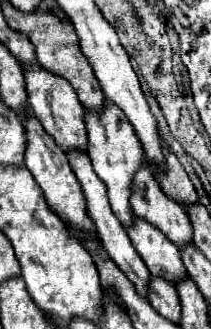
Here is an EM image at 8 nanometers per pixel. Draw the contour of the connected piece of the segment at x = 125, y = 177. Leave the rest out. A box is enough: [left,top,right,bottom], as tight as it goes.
[86,104,144,226]

